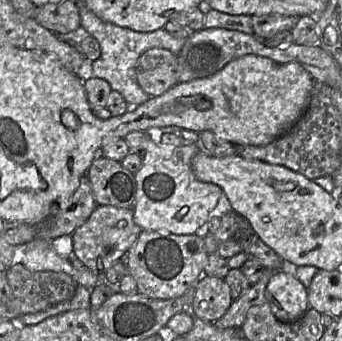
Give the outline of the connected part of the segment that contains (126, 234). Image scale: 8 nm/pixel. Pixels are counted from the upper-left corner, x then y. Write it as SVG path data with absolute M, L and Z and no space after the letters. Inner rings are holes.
M97 205L87 221L71 235L73 256L97 275L103 275L119 259L126 257L141 231L131 209Z

